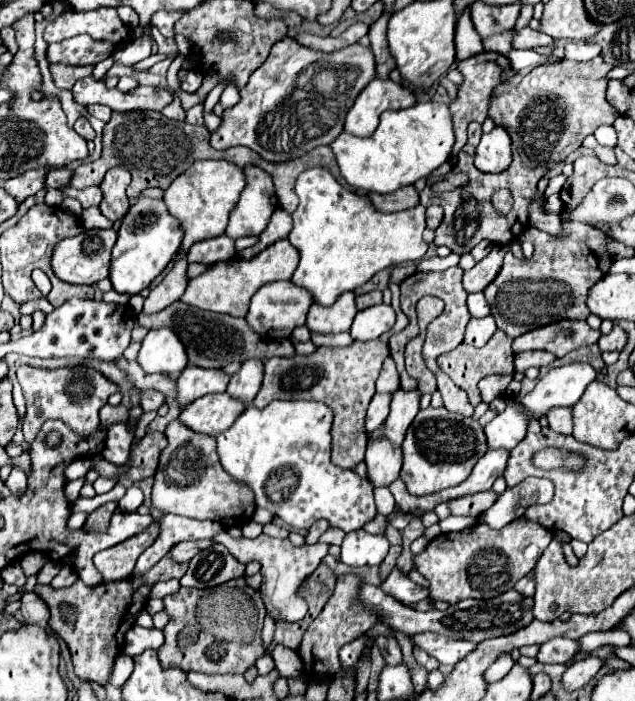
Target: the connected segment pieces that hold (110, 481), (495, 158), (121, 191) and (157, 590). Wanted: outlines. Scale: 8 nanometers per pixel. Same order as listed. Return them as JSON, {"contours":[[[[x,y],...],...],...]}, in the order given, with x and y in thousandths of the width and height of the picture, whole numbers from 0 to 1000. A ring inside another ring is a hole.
{"contours":[[[[187,679],[178,682],[156,680],[148,689],[146,695],[153,706],[172,702],[187,686]]],[[[780,180],[770,191],[761,191],[748,220],[748,237],[754,243],[770,243],[773,248],[792,245],[805,228],[805,194],[798,194],[792,180]]],[[[175,240],[165,248],[165,257],[159,260],[159,274],[162,274],[162,285],[159,285],[159,302],[181,317],[184,311],[191,311],[200,300],[203,300],[203,285],[197,280],[197,268],[206,257],[206,248],[197,240]]],[[[257,827],[257,830],[250,830],[250,833],[241,839],[235,856],[241,856],[241,853],[260,853],[263,847],[272,847],[272,845],[279,845],[279,842],[282,842],[282,827]]]]}

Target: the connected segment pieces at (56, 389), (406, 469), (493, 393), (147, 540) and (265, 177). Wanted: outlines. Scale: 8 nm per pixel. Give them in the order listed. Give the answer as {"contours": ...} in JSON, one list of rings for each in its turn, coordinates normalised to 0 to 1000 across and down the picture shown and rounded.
{"contours":[[[[33,522],[27,528],[27,542],[36,553],[43,573],[43,585],[36,596],[36,619],[43,633],[55,628],[58,616],[74,599],[87,599],[87,596],[99,599],[115,616],[124,616],[124,622],[140,622],[143,616],[150,616],[150,611],[156,611],[156,585],[169,576],[169,568],[187,556],[165,536],[131,522],[93,525],[93,528]]],[[[669,582],[660,585],[650,605],[641,613],[635,642],[635,668],[631,685],[638,688],[647,705],[679,705],[679,699],[698,699],[707,693],[726,690],[745,670],[748,659],[767,645],[767,631],[761,608],[751,599],[739,596],[735,602],[710,591],[701,582]]],[[[764,536],[761,542],[754,542],[754,556],[757,556],[757,568],[761,573],[776,573],[783,565],[795,565],[795,556],[805,545],[805,536]]],[[[247,750],[231,753],[219,765],[209,765],[184,779],[175,779],[156,790],[150,790],[150,807],[162,819],[165,830],[181,830],[181,827],[197,827],[206,822],[206,813],[216,802],[216,796],[225,790],[231,779],[241,776],[247,767]]],[[[386,237],[383,245],[389,245],[389,268],[380,274],[376,288],[364,300],[354,328],[354,334],[364,340],[411,334],[436,297],[427,248],[398,237]]]]}

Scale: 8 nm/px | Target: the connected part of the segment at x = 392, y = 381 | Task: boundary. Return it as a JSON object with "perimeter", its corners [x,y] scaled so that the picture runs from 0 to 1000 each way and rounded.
{"perimeter":[[[609,508],[609,514],[603,516],[603,525],[600,525],[600,534],[594,539],[594,562],[616,562],[628,556],[628,536],[625,536],[625,528],[622,528],[622,516],[616,508]]]}

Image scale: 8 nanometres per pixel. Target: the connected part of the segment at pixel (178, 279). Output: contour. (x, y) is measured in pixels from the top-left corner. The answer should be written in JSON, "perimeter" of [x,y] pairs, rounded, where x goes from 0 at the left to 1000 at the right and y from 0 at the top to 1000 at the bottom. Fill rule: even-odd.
{"perimeter":[[[282,359],[277,364],[276,379],[272,385],[257,397],[257,402],[250,408],[244,408],[238,414],[238,419],[231,422],[228,434],[225,434],[225,448],[241,448],[250,445],[257,439],[263,439],[266,434],[272,434],[276,428],[282,428],[294,411],[294,361]]]}

